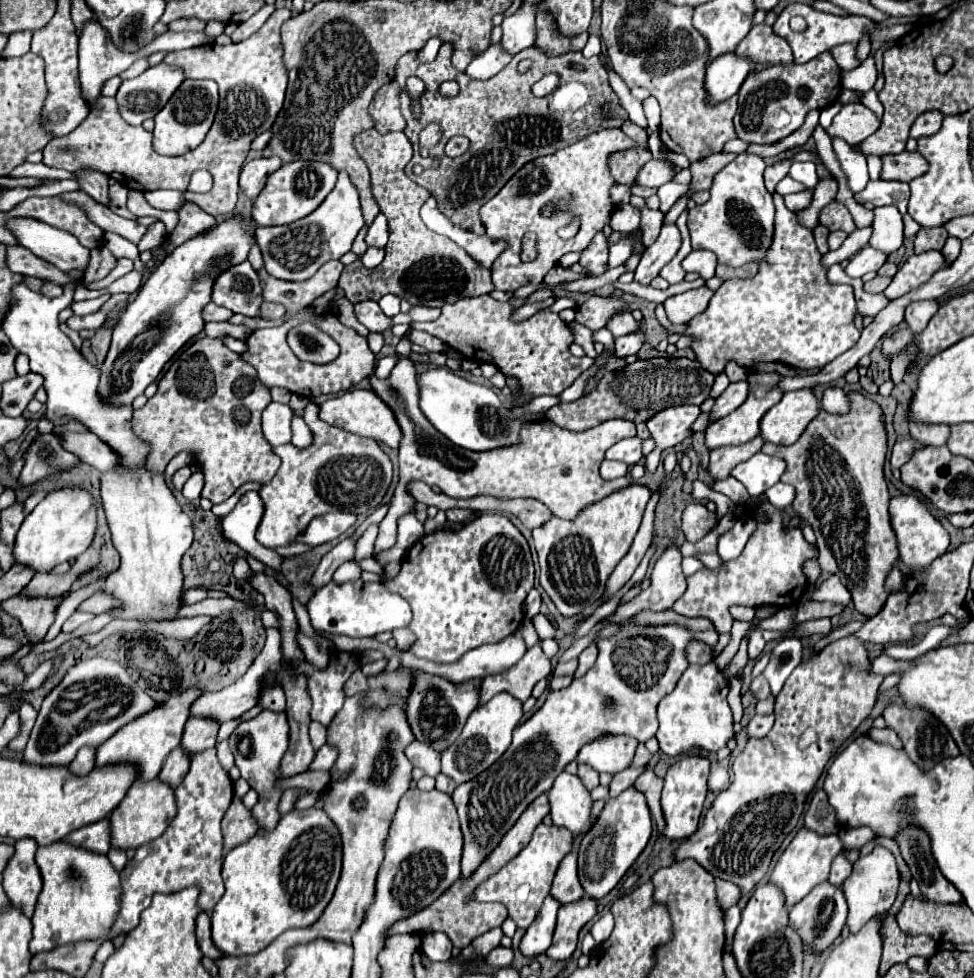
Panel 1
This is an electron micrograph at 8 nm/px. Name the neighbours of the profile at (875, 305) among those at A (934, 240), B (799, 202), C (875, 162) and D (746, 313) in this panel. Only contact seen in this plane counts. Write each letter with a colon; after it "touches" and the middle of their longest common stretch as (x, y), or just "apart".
A: apart
B: apart
C: apart
D: touches (854, 295)

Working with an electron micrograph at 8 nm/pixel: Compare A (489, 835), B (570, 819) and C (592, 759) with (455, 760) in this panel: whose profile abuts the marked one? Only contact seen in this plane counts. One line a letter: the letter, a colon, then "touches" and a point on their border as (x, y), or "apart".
A: touches (495, 761)
B: apart
C: apart

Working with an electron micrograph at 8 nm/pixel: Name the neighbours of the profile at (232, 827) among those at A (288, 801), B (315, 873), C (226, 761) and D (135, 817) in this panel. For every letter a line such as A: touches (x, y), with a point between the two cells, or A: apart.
A: apart
B: touches (241, 843)
C: apart
D: apart

